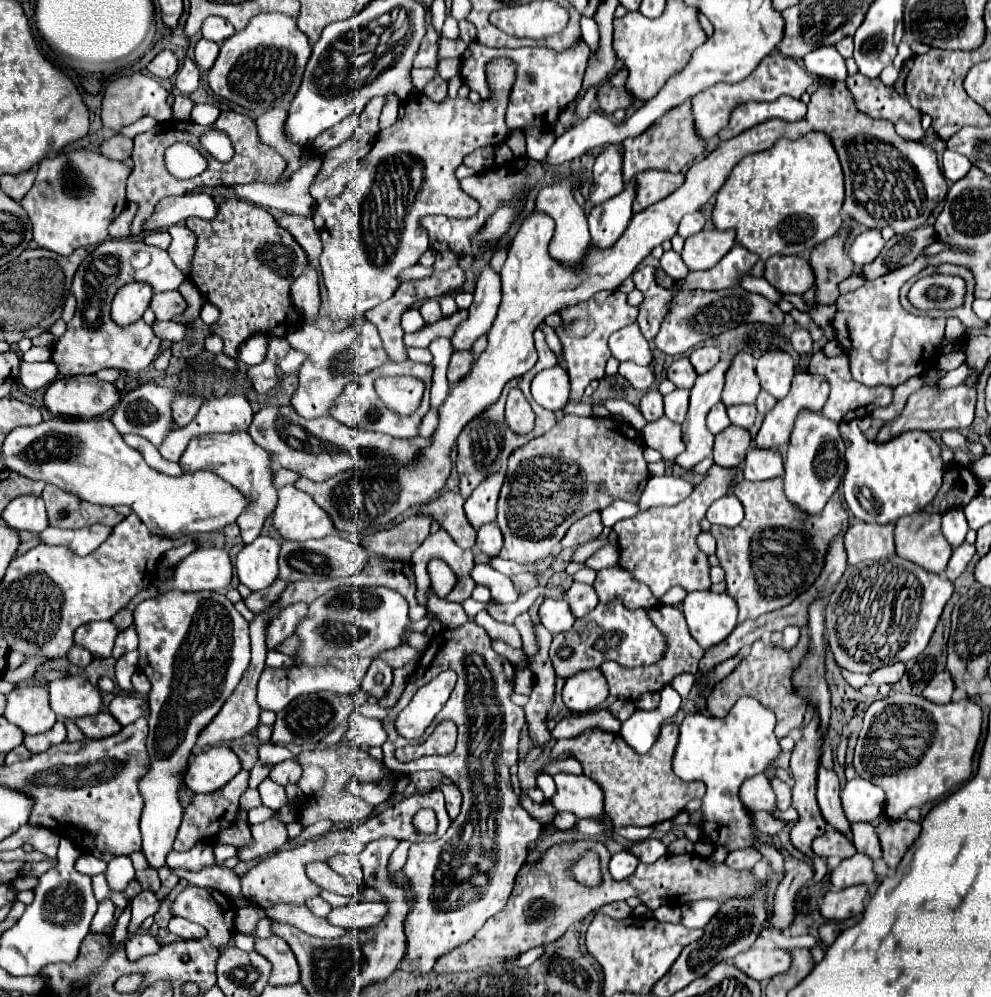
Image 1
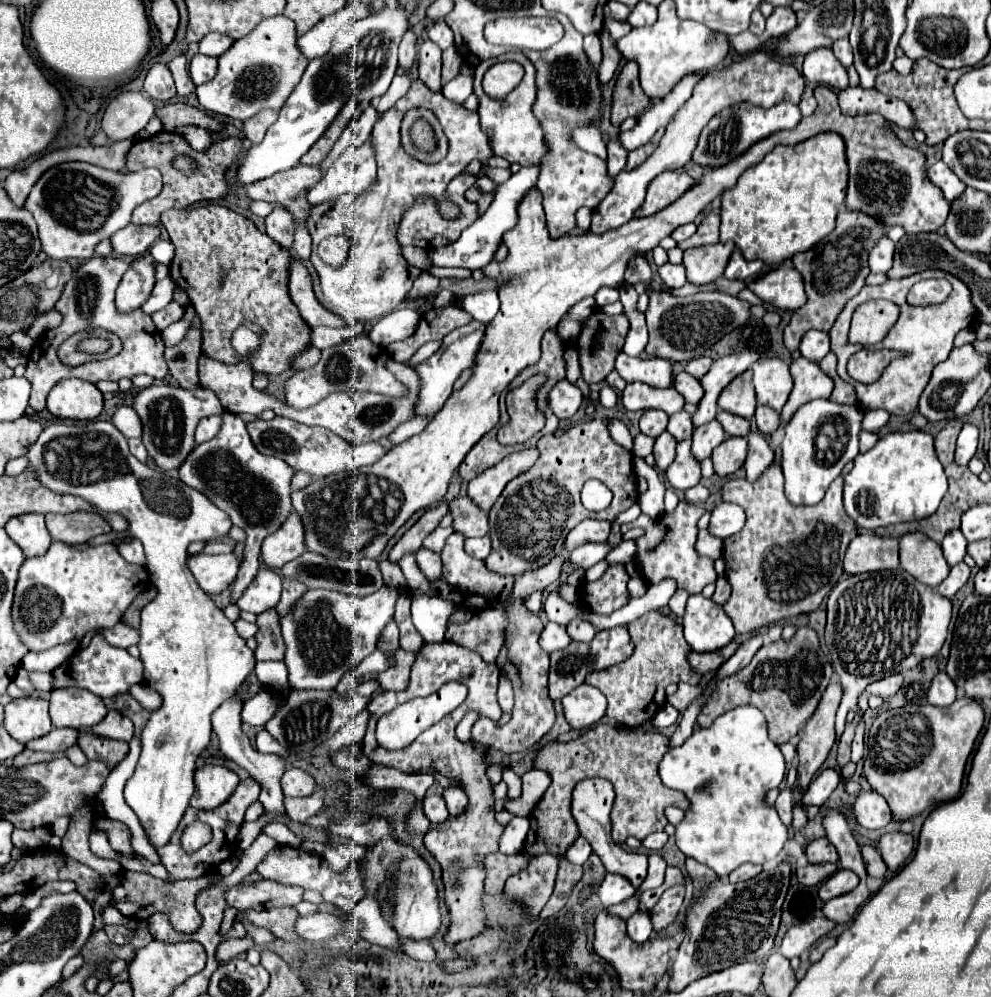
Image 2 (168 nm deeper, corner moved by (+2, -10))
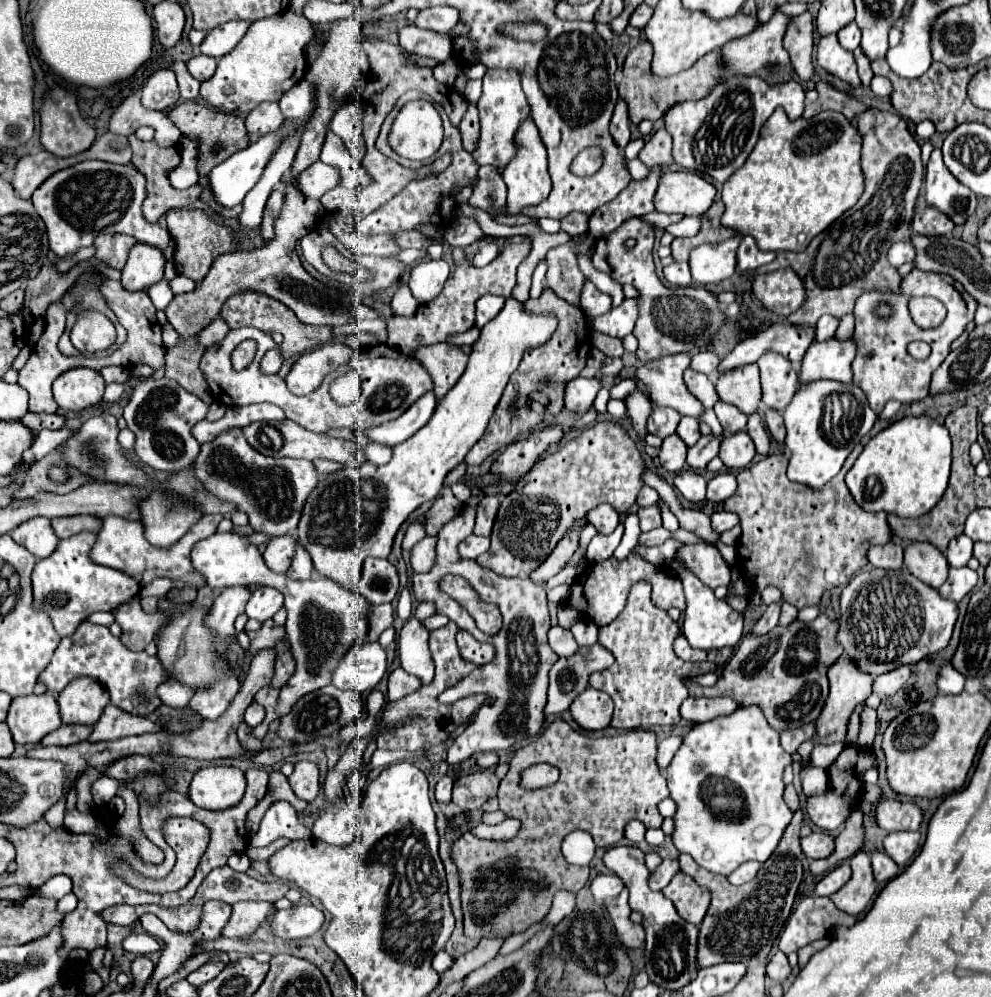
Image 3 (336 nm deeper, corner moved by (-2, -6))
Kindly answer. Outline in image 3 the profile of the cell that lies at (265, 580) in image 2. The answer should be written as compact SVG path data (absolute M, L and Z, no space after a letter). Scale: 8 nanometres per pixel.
M258 586L252 590L252 596L246 604L246 614L248 618L256 618L258 622L270 620L280 608L282 608L282 594L274 588L268 586Z

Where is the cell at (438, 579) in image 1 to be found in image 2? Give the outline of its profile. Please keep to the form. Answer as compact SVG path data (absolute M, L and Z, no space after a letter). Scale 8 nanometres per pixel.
M420 548L418 554L416 554L416 562L430 582L436 582L436 580L442 578L442 558L440 558L440 554L434 554L432 550Z

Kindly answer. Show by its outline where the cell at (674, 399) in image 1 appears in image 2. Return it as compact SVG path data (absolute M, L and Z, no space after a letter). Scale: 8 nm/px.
M676 412L670 416L668 420L668 432L676 438L688 438L692 434L692 422L690 422L690 414L688 412Z

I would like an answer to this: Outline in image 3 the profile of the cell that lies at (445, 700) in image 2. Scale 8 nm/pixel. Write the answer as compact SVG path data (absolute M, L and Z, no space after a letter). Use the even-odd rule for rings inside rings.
M464 504L460 508L460 512L440 528L440 532L436 536L438 538L436 562L430 568L430 572L412 576L412 590L414 590L414 596L418 602L432 602L436 606L436 612L446 614L452 622L458 624L458 628L468 630L476 640L488 642L496 650L492 662L472 670L468 676L464 676L460 680L460 686L446 688L438 696L440 704L452 704L458 698L466 698L476 692L482 692L492 700L490 704L488 702L482 704L482 708L478 710L476 722L470 724L448 748L450 764L458 764L478 752L508 750L512 744L538 734L542 728L542 722L544 722L542 708L546 706L548 672L554 666L554 662L558 660L556 652L548 646L548 640L546 640L546 634L550 630L550 616L548 616L544 588L526 576L524 578L522 576L516 576L516 578L498 576L498 574L478 566L478 562L468 562L468 560L458 558L456 546L458 546L460 538L466 538L472 534L474 518L476 518L476 508L470 508L468 504ZM446 574L464 576L470 584L474 584L474 590L480 594L480 598L484 602L494 602L500 608L502 628L498 634L488 636L488 634L480 632L476 628L474 620L470 618L470 614L464 608L460 608L452 598L446 598L442 594L442 590L438 590L438 578L446 576ZM508 658L510 658L510 664L508 664ZM524 670L526 670L526 674L524 674Z

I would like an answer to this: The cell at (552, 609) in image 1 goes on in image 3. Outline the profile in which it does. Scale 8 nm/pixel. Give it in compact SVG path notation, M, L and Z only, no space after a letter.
M562 626L550 628L550 632L548 632L548 642L550 642L552 650L554 650L558 656L564 656L564 658L570 658L570 656L576 654L576 650L578 650L578 644L574 642L572 632L566 630L566 628L562 628Z

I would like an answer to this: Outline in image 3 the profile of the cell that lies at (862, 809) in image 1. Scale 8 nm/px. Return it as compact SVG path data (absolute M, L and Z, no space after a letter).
M882 800L876 804L876 824L888 832L918 830L922 822L922 810L914 802Z

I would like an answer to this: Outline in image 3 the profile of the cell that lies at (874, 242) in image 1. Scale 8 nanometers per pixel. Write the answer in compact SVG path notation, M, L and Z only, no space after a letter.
M898 242L898 244L894 244L890 250L888 250L888 260L890 260L890 264L892 266L902 266L902 264L906 264L906 262L912 262L916 258L916 250L914 250L914 246L912 244L908 244L908 242Z

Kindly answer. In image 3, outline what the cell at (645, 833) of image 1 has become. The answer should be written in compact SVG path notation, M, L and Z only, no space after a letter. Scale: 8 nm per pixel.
M630 820L624 828L624 838L630 840L632 844L640 844L644 842L644 832L646 832L646 826L640 820Z

